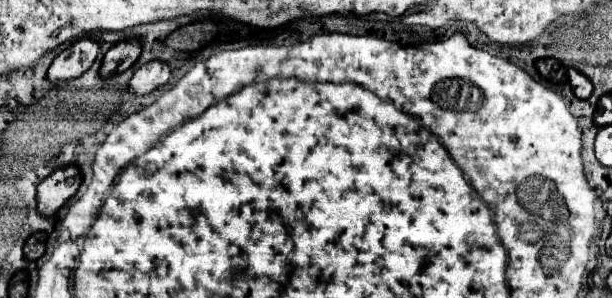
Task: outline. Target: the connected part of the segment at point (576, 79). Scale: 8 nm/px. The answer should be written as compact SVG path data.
M570 68L568 70L568 76L570 76L570 84L572 84L572 90L578 98L590 98L592 94L592 82L578 70Z

